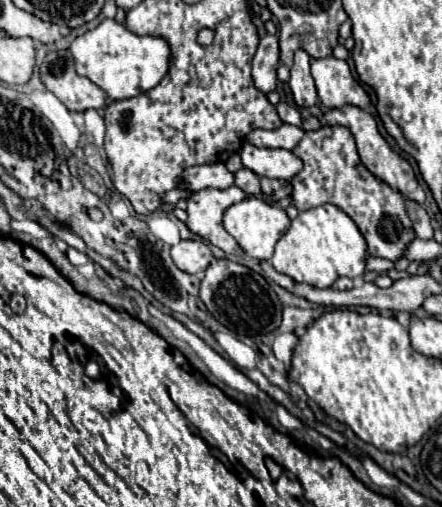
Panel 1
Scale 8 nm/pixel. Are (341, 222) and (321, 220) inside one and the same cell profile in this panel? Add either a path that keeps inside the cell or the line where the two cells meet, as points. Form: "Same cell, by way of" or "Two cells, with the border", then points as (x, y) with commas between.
Same cell, by way of (329, 226)

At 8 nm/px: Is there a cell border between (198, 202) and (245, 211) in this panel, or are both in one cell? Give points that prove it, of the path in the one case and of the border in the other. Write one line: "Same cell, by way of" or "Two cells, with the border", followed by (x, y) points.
Two cells, with the border (239, 251), (237, 242), (227, 233), (227, 230), (223, 227), (222, 220), (224, 212), (231, 205), (246, 199), (246, 196)

